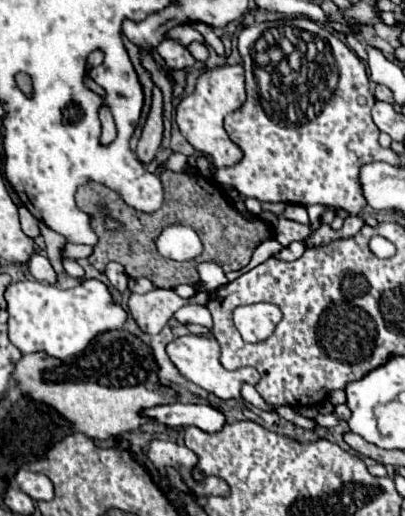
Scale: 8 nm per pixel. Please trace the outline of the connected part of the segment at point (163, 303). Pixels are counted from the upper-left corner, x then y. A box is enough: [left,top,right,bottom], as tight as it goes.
[127,288,205,334]

